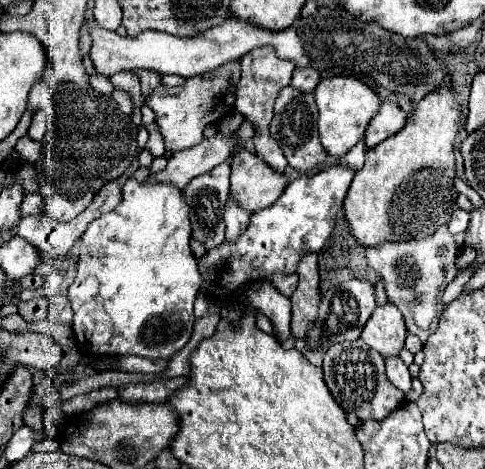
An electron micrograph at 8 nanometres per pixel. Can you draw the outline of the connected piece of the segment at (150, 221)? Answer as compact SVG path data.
M128 177L122 187L122 201L106 215L100 215L80 237L80 259L76 279L68 289L74 311L72 331L86 355L138 355L150 359L170 359L190 339L194 327L194 301L200 289L200 273L190 253L190 209L182 201L182 191L168 183L142 185Z

